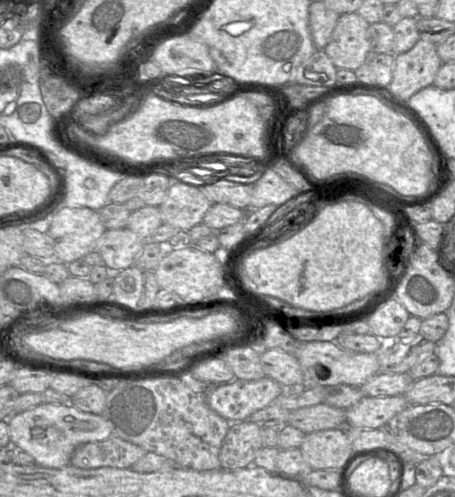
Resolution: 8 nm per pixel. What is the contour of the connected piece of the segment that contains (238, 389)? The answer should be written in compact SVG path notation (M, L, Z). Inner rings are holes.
M268 377L252 381L233 379L228 383L219 385L205 398L208 406L222 418L244 421L254 412L274 403L282 393L283 387Z

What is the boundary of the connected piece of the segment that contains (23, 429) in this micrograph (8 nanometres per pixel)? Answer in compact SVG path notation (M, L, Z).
M41 403L7 419L12 447L17 447L34 459L39 466L62 468L70 464L74 451L88 442L97 442L112 435L110 423L101 415L83 412L71 404Z

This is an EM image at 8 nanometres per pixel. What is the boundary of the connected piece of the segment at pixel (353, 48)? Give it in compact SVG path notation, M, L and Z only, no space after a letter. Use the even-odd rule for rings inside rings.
M357 12L340 15L323 49L337 69L355 71L366 62L370 51L369 26Z

